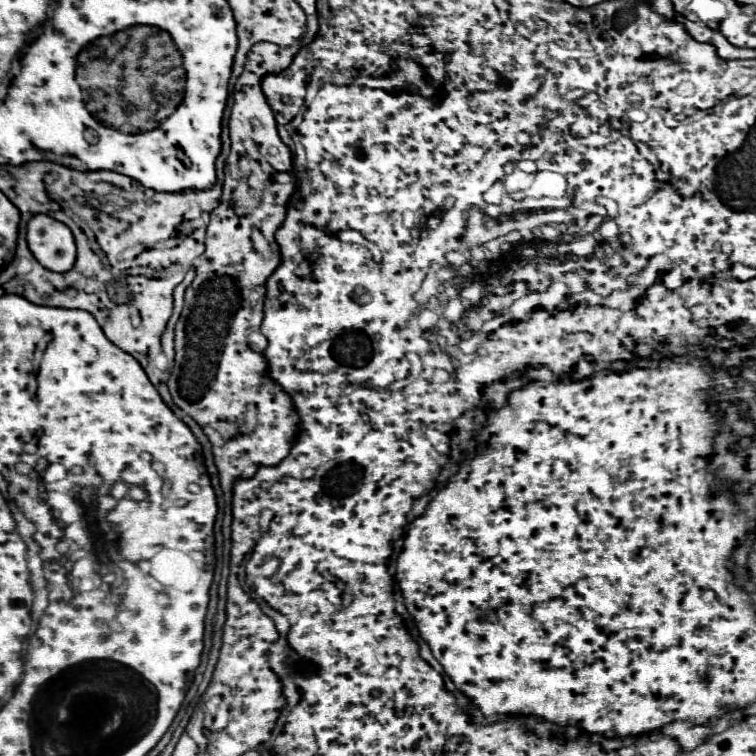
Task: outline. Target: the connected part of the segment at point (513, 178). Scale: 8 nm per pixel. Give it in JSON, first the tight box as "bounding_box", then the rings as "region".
{"bounding_box":[505,171,533,193],"region":[[[523,171],[513,172],[513,174],[509,176],[509,180],[505,180],[508,193],[523,191],[523,186],[529,186],[533,183],[533,176],[533,174],[526,174]]]}

